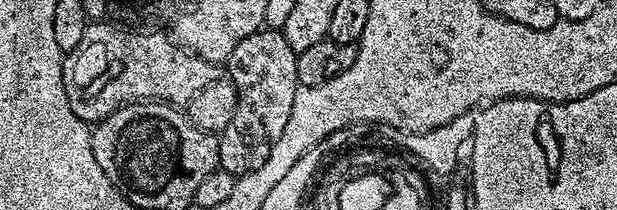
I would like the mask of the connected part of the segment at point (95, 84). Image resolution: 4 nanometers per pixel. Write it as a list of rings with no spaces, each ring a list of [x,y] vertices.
[[[91,24],[86,30],[86,40],[62,59],[63,70],[68,71],[62,80],[64,91],[72,111],[82,121],[103,121],[131,101],[153,99],[186,107],[208,83],[223,80],[224,69],[219,62],[191,53],[165,32],[160,31],[156,37],[136,37],[125,27],[113,29],[106,24]]]

